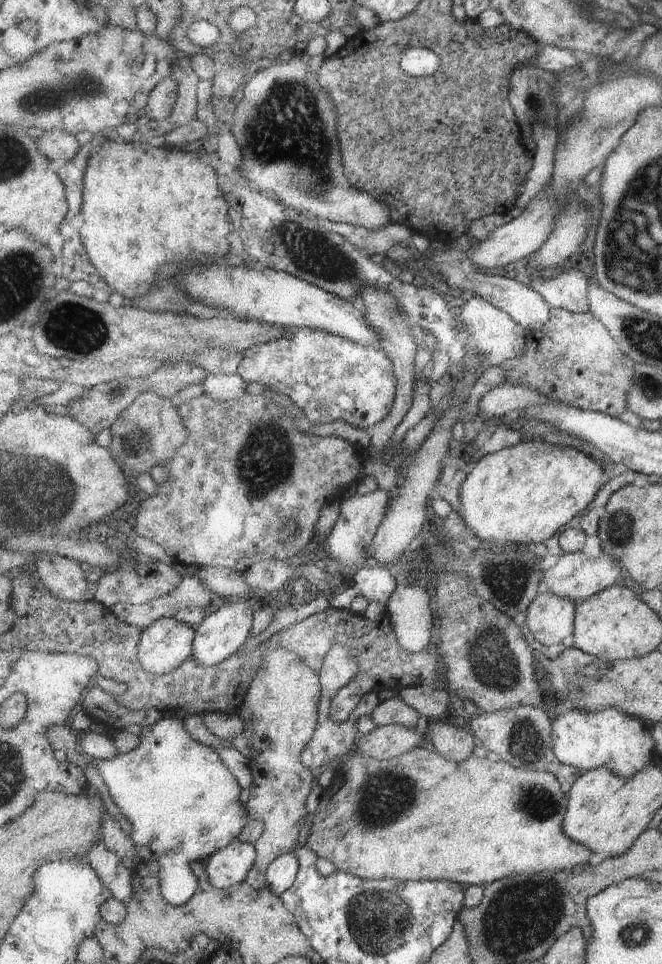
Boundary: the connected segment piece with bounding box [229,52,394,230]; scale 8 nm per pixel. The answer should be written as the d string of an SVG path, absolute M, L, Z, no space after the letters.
M304 52L293 62L277 62L273 67L253 73L232 109L231 123L244 154L247 180L258 182L264 192L278 194L284 204L312 218L324 218L336 223L362 225L372 230L394 223L392 208L375 196L356 188L348 180L338 136L338 106L320 84L320 74L308 63Z

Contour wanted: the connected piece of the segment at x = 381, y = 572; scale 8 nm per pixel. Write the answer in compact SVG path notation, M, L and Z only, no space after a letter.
M372 562L359 569L352 584L350 584L350 588L344 588L343 591L335 593L333 600L329 603L332 607L349 610L354 598L362 594L371 603L384 604L386 610L396 589L396 577L390 567Z

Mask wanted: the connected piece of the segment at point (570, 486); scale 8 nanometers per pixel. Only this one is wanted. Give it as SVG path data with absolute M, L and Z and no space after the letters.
M524 442L489 454L475 461L475 469L464 483L460 514L466 519L467 528L482 540L506 544L542 544L548 542L568 526L578 514L588 511L590 504L597 500L597 494L610 480L609 472L593 456L550 442Z

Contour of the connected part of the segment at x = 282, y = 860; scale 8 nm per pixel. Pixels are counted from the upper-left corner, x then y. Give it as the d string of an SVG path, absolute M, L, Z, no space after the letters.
M296 851L289 852L275 860L268 871L268 888L276 895L282 896L296 884L301 862L296 856Z

